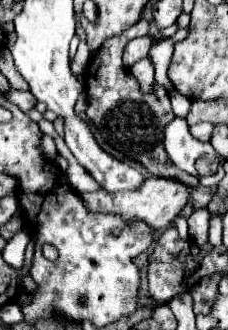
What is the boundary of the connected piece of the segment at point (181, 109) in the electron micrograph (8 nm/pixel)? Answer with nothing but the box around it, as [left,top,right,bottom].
[170,89,192,117]

